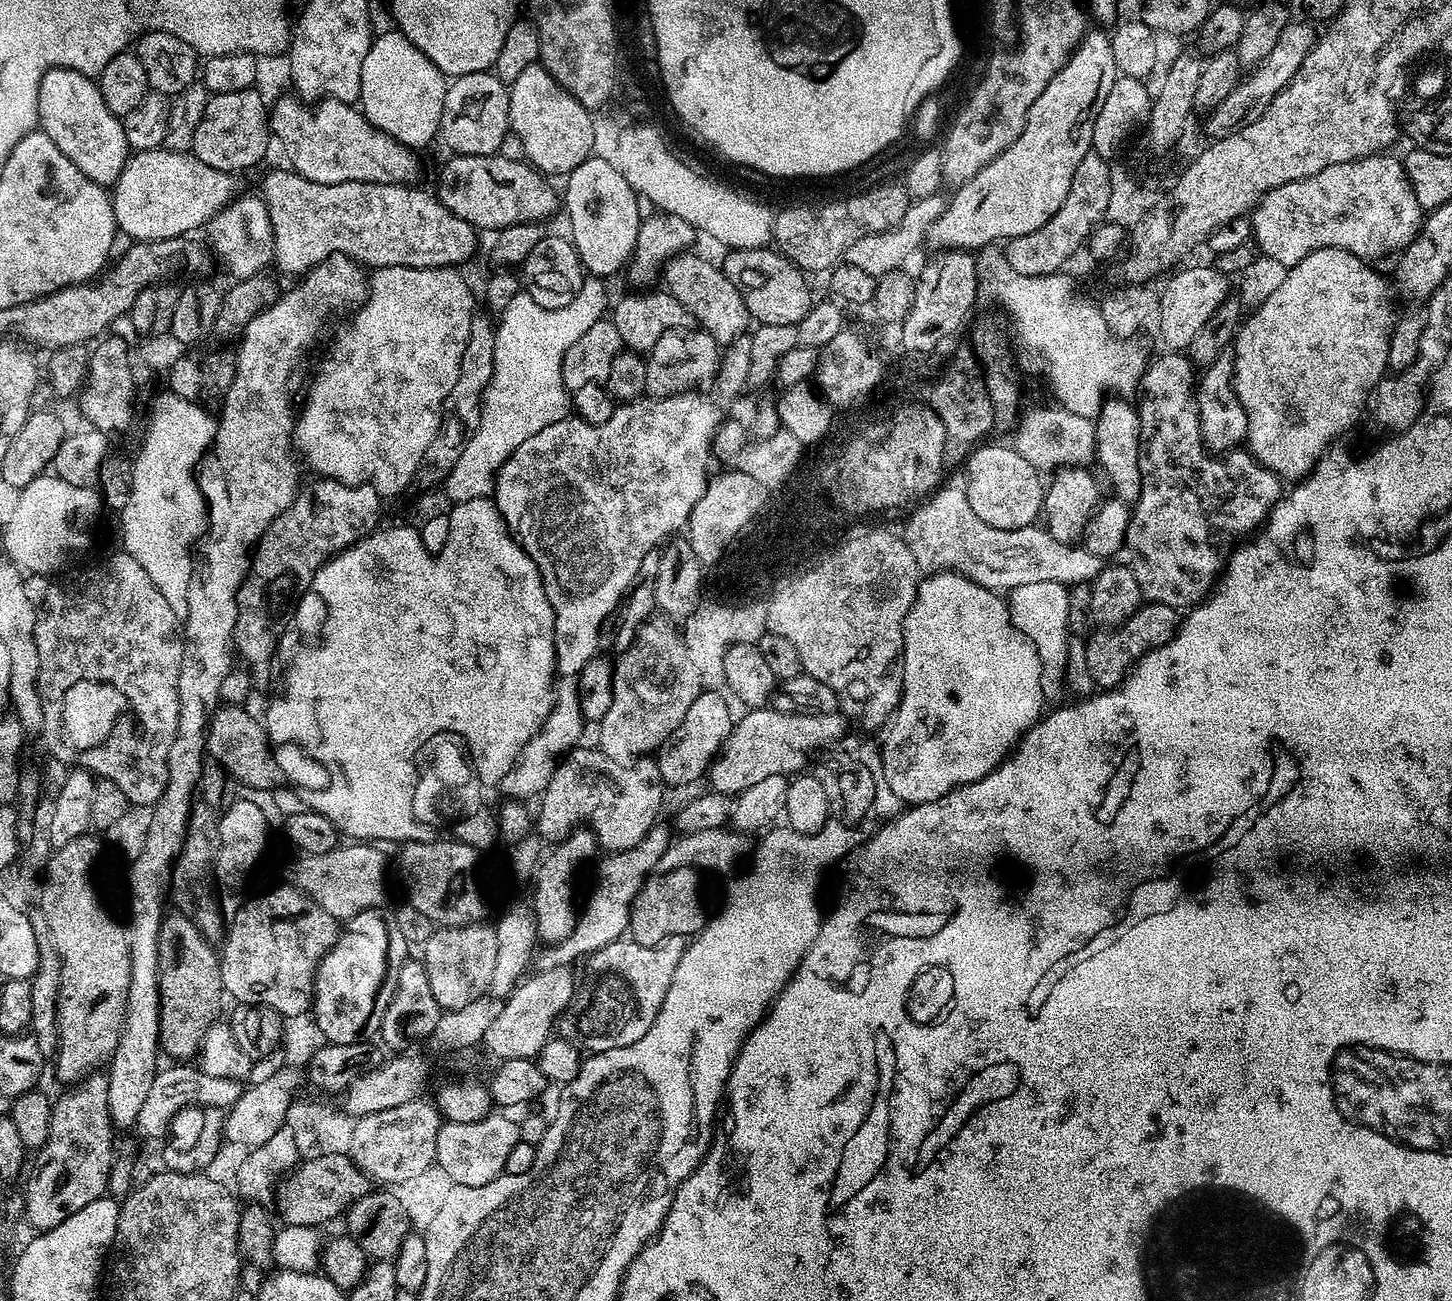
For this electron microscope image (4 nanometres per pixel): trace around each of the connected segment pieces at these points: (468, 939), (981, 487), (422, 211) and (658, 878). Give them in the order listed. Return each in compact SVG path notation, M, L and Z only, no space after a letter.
M491 923L464 924L460 928L437 927L422 945L422 963L428 971L438 1006L451 1014L476 1000L485 999L498 957L498 938Z
M979 445L975 447L976 449L970 456L967 464L966 464L966 482L964 482L964 489L967 496L967 501L970 502L970 506L972 510L976 513L977 516L980 516L987 525L994 526L1000 529L1016 529L1016 528L1026 528L1035 523L1034 518L1036 516L1039 517L1043 507L1043 485L1042 480L1040 484L1040 480L1038 476L1040 476L1039 471L1033 467L1028 461L1026 461L1020 454L1016 452L1016 450L1010 446L982 446Z
M285 168L266 173L260 184L264 191L260 191L262 199L268 207L273 228L270 247L276 251L275 267L281 273L310 272L316 265L337 254L348 256L372 270L386 267L455 269L476 252L477 227L452 213L431 191L428 193L420 188L408 188L412 186L407 183L375 184L369 180L320 184L317 180L308 180L299 172Z
M675 868L669 872L649 875L633 898L630 936L642 946L655 946L671 936L695 937L703 932L706 923L700 905L700 880L695 868Z

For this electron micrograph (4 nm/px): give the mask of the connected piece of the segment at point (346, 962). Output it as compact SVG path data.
M376 910L358 912L355 917L347 921L336 945L320 964L320 970L314 981L314 1012L316 1008L314 1024L322 1030L325 1039L333 1044L365 1043L364 1027L367 1024L372 1034L379 1033L380 1027L384 1025L384 1015L388 1012L389 1002L389 997L380 996L380 991L388 980L388 972L389 980L390 977L399 976L402 966L410 959L410 952L408 952L410 945L397 930L391 932L391 936L388 933L387 922L378 913L380 912Z

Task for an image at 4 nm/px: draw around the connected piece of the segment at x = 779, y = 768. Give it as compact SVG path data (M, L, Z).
M772 707L745 711L745 716L735 721L727 742L706 773L706 780L712 783L709 784L711 791L739 794L743 788L754 786L754 782L770 778L770 774L791 777L807 769L804 767L807 766L808 759L819 748L824 748L844 736L844 720L839 711L779 712Z

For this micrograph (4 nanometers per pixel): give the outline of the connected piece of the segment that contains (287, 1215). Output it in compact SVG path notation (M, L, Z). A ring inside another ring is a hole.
M329 1150L324 1154L325 1156L316 1156L313 1160L305 1159L279 1185L278 1204L280 1200L280 1216L285 1225L323 1226L335 1216L343 1217L355 1200L361 1200L373 1191L373 1181L351 1155Z

